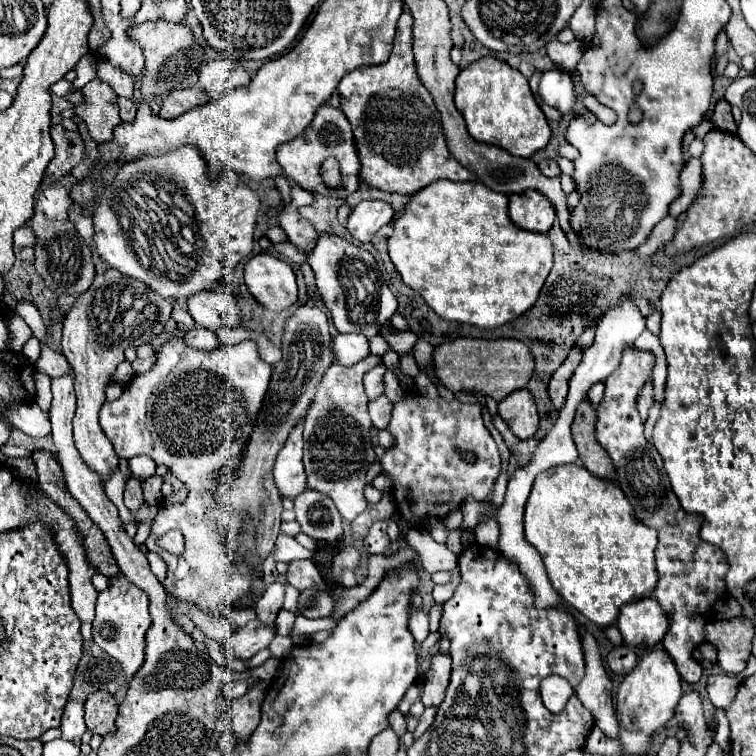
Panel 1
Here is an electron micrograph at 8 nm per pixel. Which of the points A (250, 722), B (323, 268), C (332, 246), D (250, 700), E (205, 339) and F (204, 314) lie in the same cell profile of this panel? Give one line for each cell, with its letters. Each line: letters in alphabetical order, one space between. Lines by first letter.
A D
B C
E
F

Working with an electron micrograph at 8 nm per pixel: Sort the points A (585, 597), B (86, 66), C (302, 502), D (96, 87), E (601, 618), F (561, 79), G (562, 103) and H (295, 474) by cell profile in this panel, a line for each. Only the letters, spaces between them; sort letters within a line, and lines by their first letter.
A E
B
C
D
F G
H

